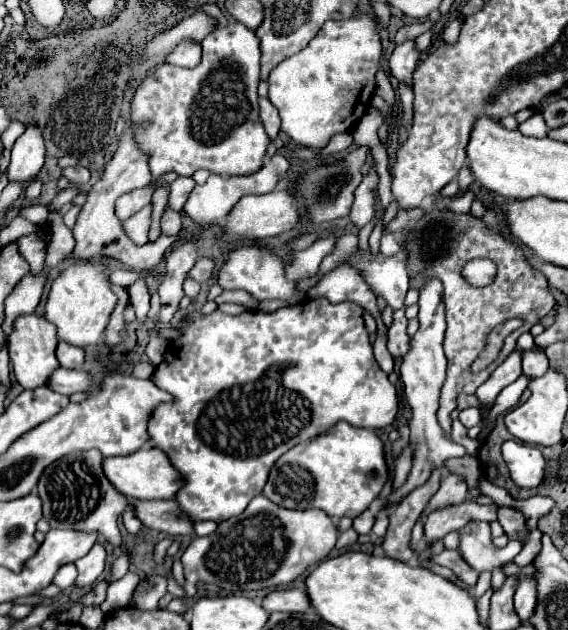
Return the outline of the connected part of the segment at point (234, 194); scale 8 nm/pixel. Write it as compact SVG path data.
M275 153L273 161L265 163L263 169L259 169L259 173L253 173L253 175L247 175L247 177L211 175L203 185L195 185L195 189L191 191L191 195L187 199L187 215L203 229L211 227L215 223L221 223L231 213L231 209L235 207L235 203L243 195L249 195L249 193L271 193L277 187L279 177L283 177L283 173L287 173L287 169L289 169L289 161L281 153Z

